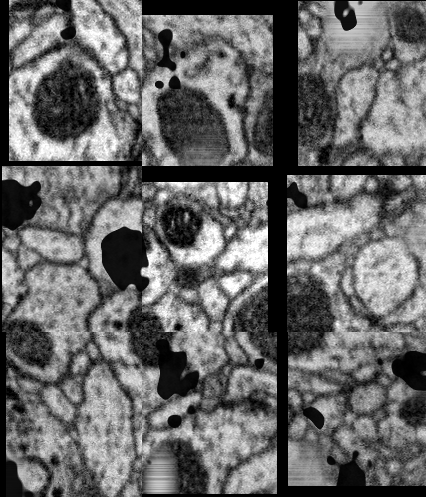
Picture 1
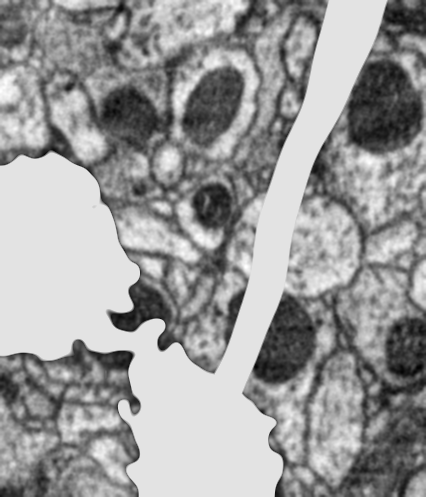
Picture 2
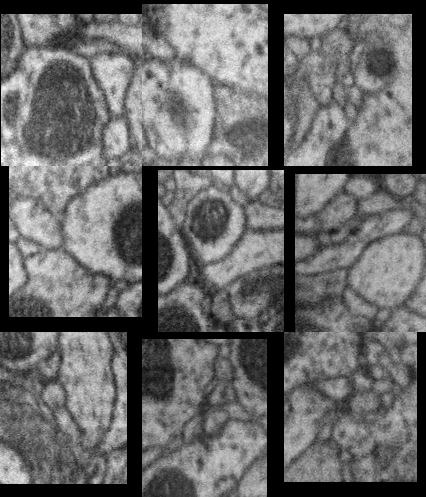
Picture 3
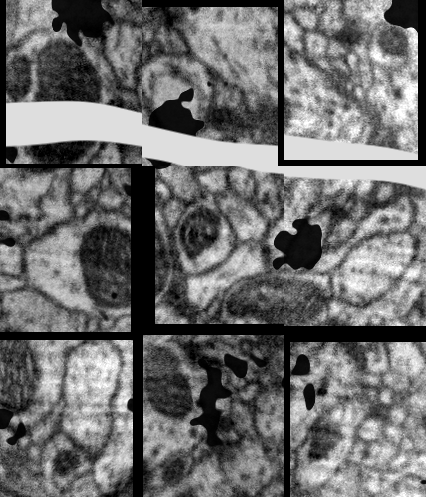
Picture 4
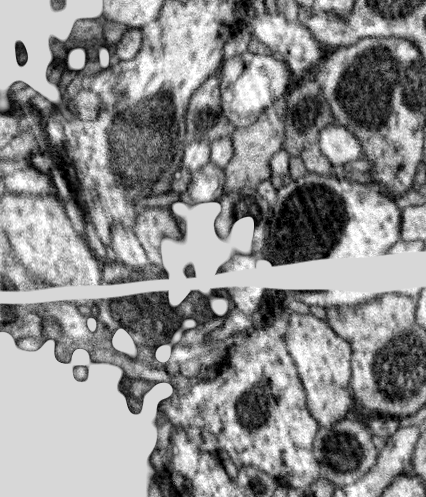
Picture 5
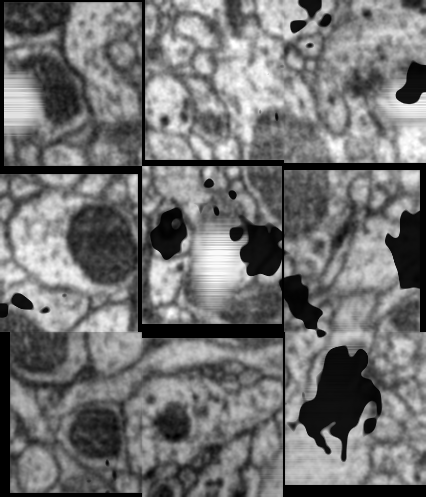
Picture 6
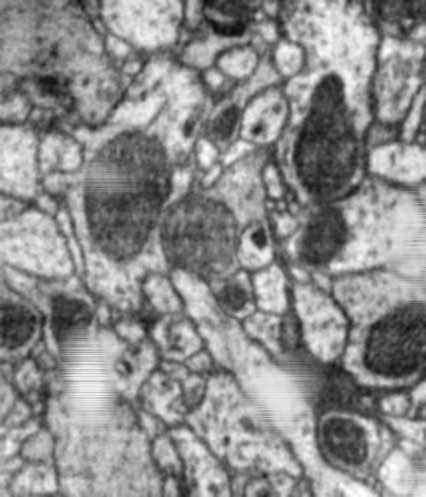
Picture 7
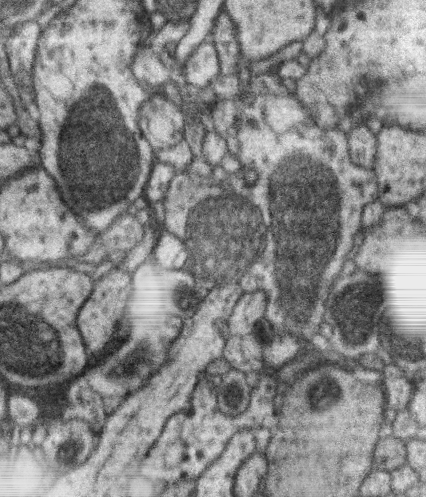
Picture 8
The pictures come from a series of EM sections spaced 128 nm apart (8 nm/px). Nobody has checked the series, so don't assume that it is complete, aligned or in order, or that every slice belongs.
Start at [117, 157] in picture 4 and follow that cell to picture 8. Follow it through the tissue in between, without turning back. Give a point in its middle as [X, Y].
[0, 162]

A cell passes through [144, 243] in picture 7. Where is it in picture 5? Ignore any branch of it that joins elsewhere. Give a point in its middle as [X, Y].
[141, 132]

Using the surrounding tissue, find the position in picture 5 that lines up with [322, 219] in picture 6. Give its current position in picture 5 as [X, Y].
[97, 202]

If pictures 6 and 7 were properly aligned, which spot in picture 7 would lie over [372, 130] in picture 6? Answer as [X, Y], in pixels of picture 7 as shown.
[52, 133]

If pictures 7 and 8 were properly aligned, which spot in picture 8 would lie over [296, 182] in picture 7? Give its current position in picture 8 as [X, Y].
[129, 182]

